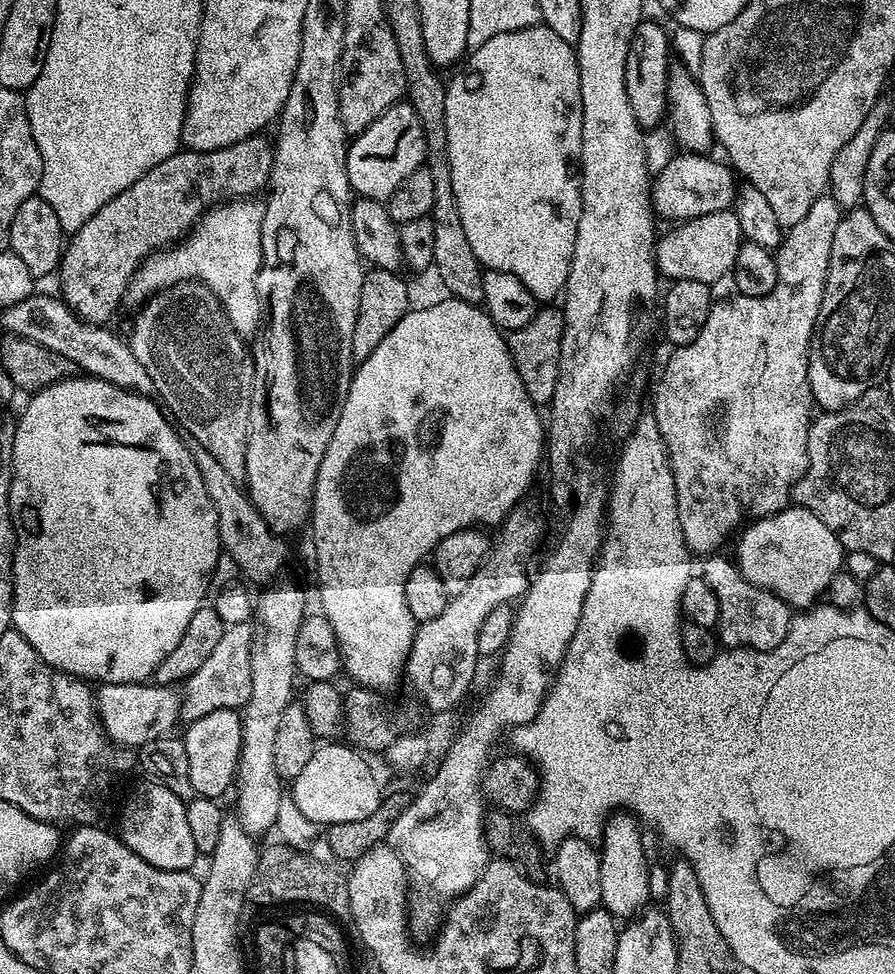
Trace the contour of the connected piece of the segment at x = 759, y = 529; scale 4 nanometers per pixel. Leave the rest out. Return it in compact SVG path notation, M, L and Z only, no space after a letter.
M789 506L772 516L762 516L751 521L739 536L734 559L742 575L754 586L764 588L782 598L793 610L807 610L813 607L827 593L831 579L845 567L846 549L841 546L834 530L830 530L830 526L826 526L826 522L822 522L822 518L818 518L816 512L799 506Z

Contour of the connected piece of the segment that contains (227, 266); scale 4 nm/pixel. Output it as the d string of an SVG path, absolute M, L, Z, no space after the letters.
M256 198L230 200L227 204L209 208L183 240L171 245L167 250L152 253L140 263L140 268L128 283L124 304L140 306L148 297L155 296L163 288L187 280L197 280L200 284L205 284L222 302L236 331L245 338L251 337L262 324L256 279L264 257L262 254L264 204L258 201Z

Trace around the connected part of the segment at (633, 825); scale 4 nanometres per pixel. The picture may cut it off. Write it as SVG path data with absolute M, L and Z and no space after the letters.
M627 813L609 817L602 833L599 845L600 865L602 866L602 907L617 918L632 918L649 903L647 874L650 856L644 853L644 844L640 841L639 819Z

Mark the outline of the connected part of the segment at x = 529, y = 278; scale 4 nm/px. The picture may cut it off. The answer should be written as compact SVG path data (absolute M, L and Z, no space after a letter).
M546 26L523 28L522 30L497 34L494 38L490 38L490 42L482 42L482 46L471 49L470 55L463 61L460 70L461 72L453 80L449 79L446 84L446 142L448 143L448 157L450 158L450 178L454 182L454 198L458 198L458 215L462 218L462 227L466 230L466 239L470 242L470 250L474 250L478 262L485 269L493 272L514 274L514 278L518 278L526 286L526 290L530 290L530 294L536 296L537 301L555 301L552 299L555 296L557 299L563 293L564 283L568 280L570 262L574 254L574 242L578 234L580 211L584 209L582 206L582 194L580 193L580 173L582 171L580 166L580 155L582 154L582 90L580 89L580 71L578 70L578 62L576 61L576 49L573 45L567 44L562 38L558 38L558 34L554 34L554 30L550 30Z

